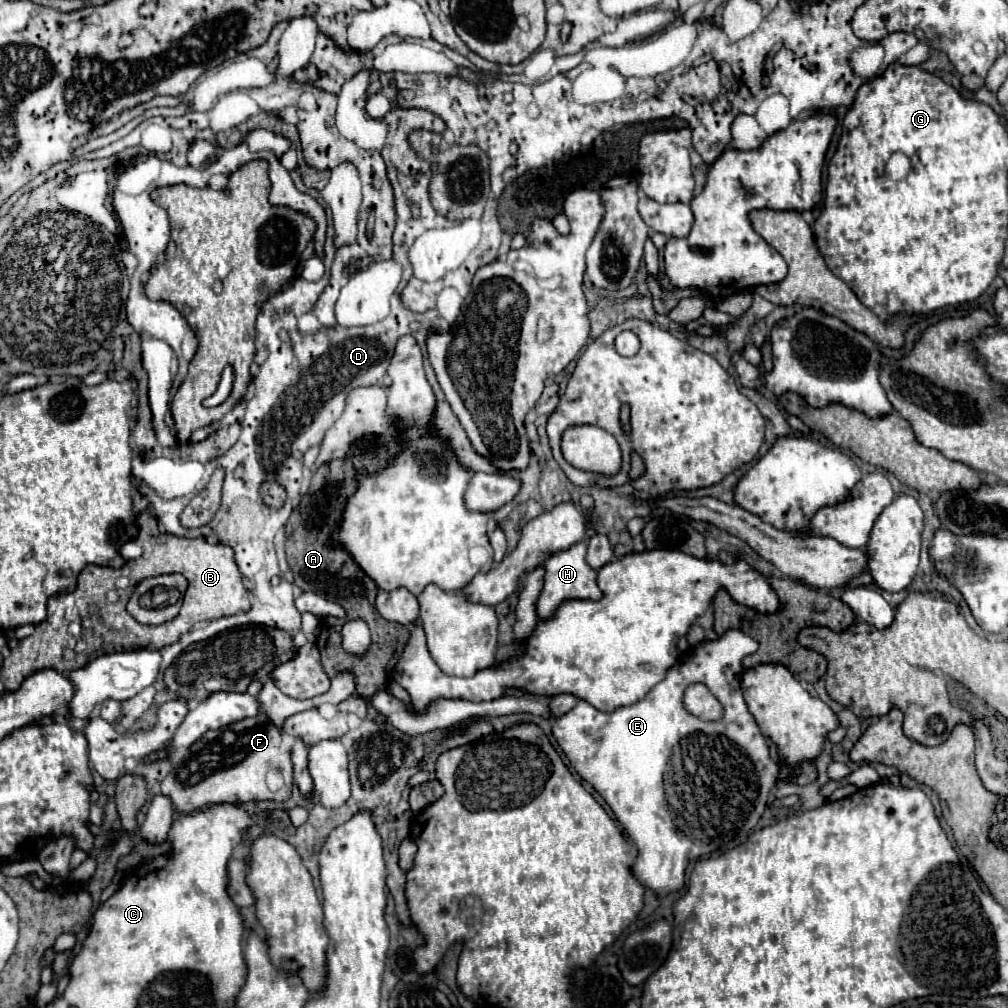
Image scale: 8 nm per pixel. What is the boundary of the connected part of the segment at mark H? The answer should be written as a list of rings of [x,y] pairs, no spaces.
[[[577,542],[577,546],[571,546],[569,550],[561,550],[561,554],[551,554],[545,560],[545,578],[543,578],[543,590],[537,600],[537,616],[539,620],[547,620],[555,614],[557,606],[565,600],[599,600],[603,592],[597,586],[597,572],[585,562],[587,554],[587,542]]]

